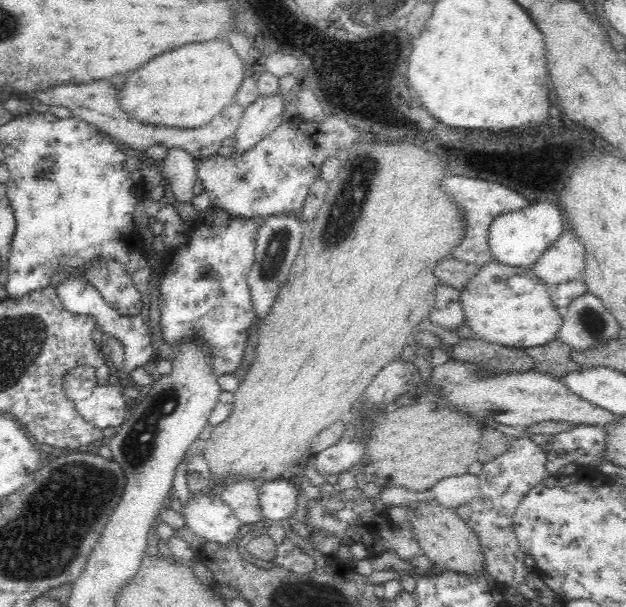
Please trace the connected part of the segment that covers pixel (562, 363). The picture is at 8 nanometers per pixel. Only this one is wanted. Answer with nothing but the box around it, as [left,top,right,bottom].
[523,337,583,380]

